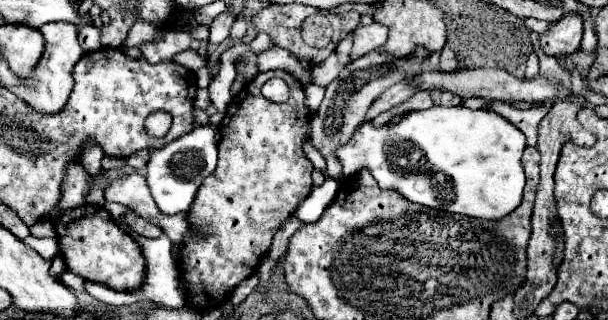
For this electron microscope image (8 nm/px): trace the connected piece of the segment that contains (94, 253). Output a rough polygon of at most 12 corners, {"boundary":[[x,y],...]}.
{"boundary":[[98,205],[58,211],[66,267],[114,291],[144,283],[144,255]]}

